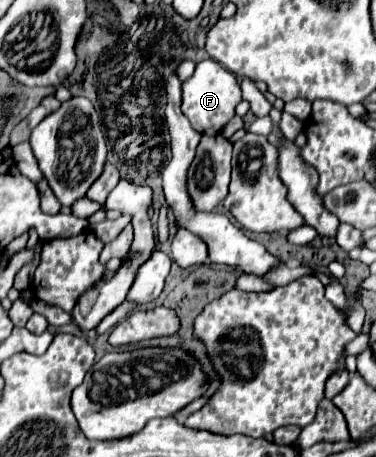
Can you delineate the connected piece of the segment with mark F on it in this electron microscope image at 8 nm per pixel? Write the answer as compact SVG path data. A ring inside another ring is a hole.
M208 58L196 64L194 74L182 84L182 112L188 116L192 128L200 134L220 132L224 124L234 116L234 108L240 102L240 84L232 72L228 72L222 64Z

